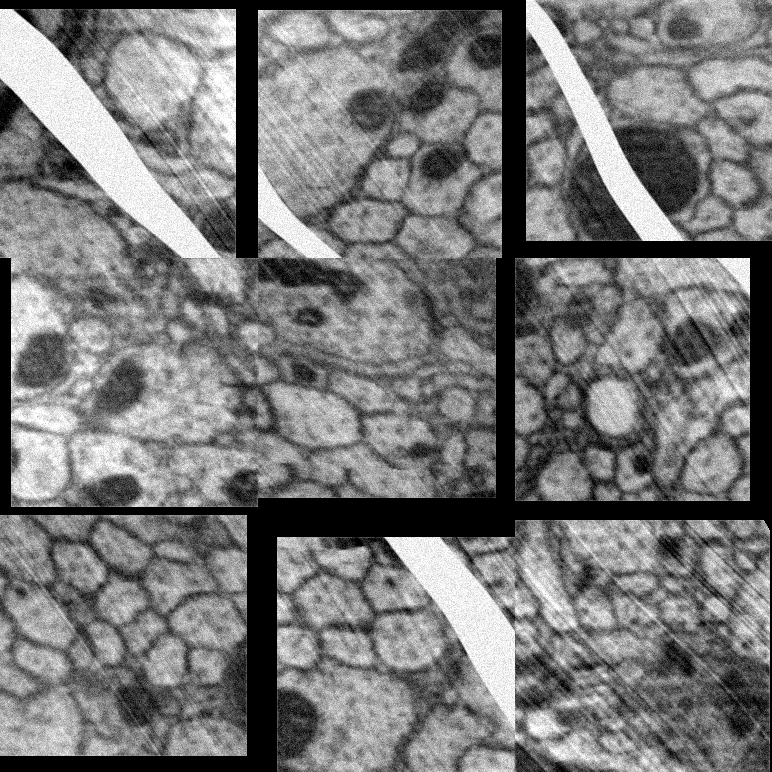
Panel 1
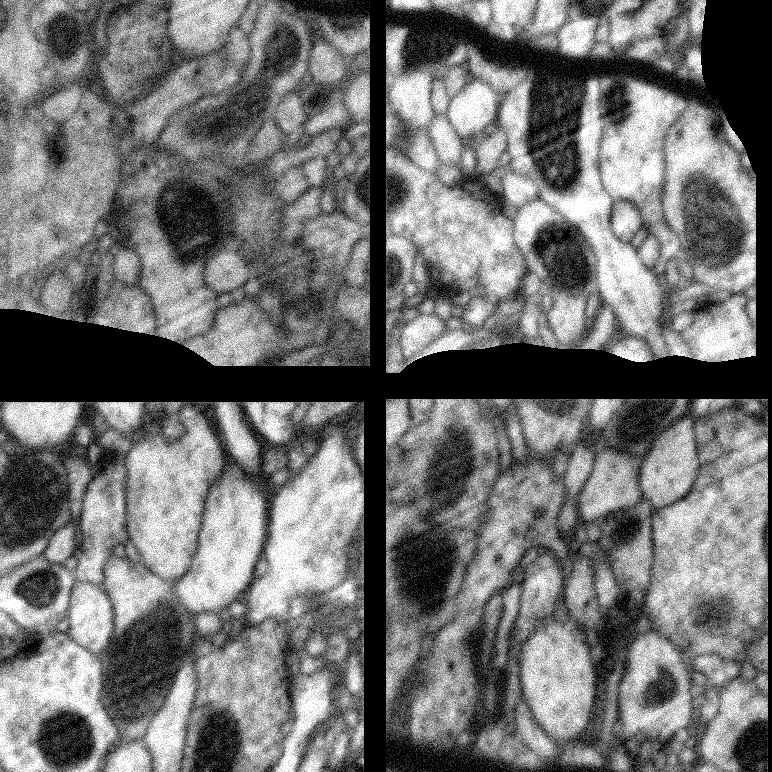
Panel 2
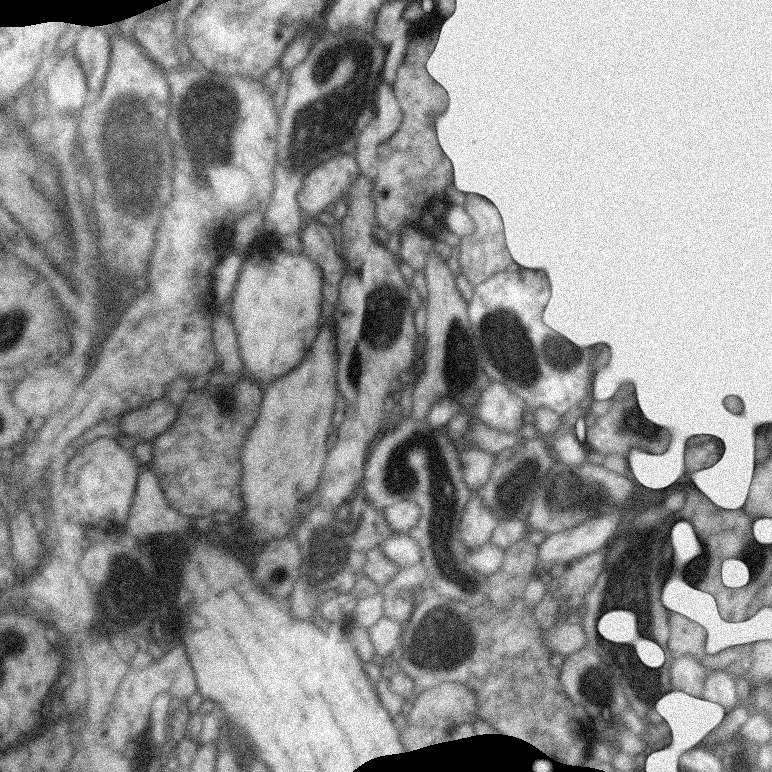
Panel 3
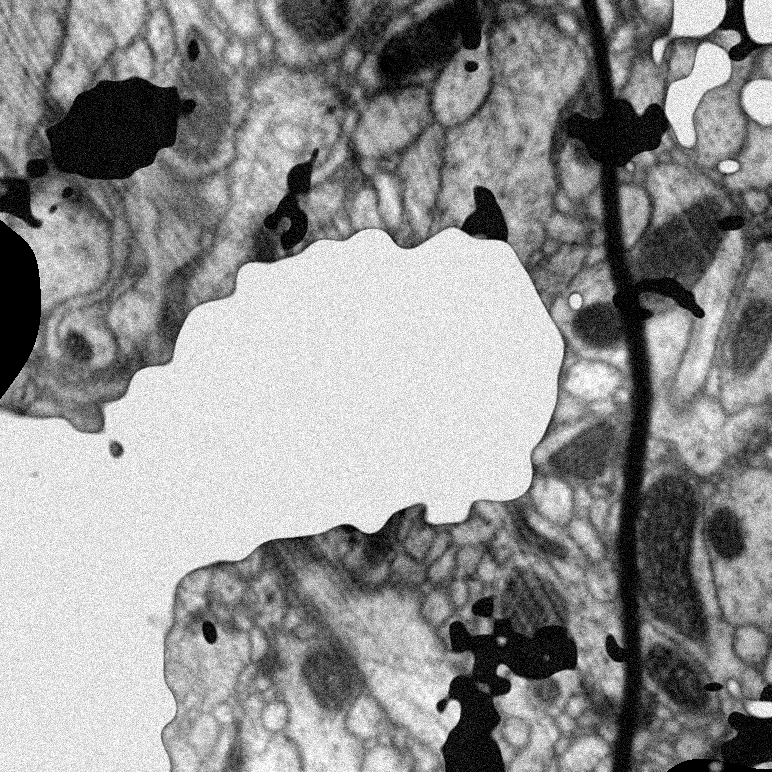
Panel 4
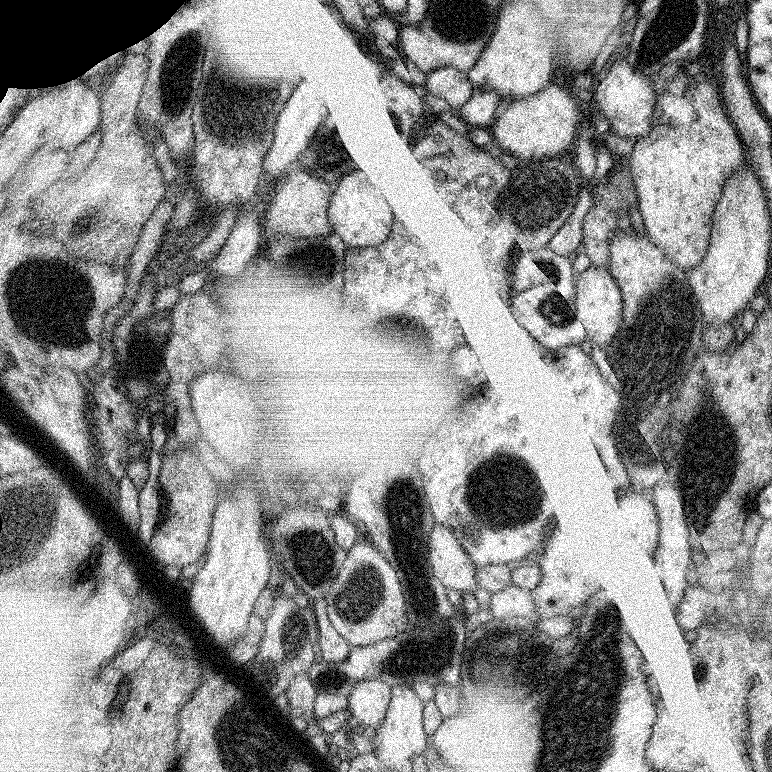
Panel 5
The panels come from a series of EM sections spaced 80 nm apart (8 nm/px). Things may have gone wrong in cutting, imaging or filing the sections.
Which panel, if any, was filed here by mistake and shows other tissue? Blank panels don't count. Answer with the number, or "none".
1

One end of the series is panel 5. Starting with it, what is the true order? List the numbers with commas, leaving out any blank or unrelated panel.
5, 2, 4, 3

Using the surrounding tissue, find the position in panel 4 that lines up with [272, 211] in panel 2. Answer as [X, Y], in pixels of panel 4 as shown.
[415, 647]

